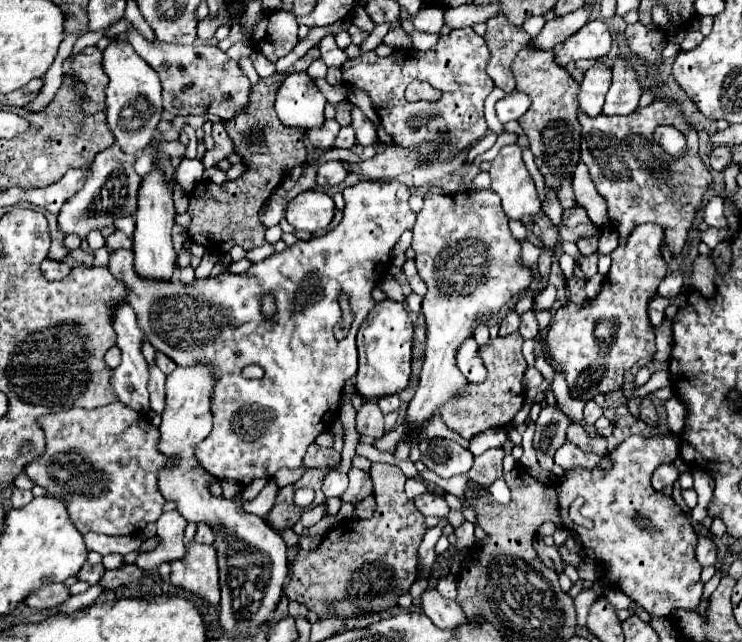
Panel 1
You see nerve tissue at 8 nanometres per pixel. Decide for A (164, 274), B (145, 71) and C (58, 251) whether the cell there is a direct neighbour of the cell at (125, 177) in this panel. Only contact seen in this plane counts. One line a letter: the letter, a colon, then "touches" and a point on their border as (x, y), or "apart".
A: touches (137, 196)
B: touches (122, 151)
C: touches (57, 227)

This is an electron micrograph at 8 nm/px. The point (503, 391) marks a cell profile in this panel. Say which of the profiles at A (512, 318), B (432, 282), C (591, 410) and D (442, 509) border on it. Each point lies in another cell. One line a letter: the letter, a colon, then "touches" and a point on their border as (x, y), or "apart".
A: touches (508, 334)
B: touches (454, 399)
C: apart
D: apart

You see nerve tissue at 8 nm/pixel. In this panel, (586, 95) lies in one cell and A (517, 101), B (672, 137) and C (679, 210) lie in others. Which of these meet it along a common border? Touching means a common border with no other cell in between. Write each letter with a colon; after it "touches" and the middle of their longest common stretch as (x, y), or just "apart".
A: apart
B: apart
C: touches (590, 116)

